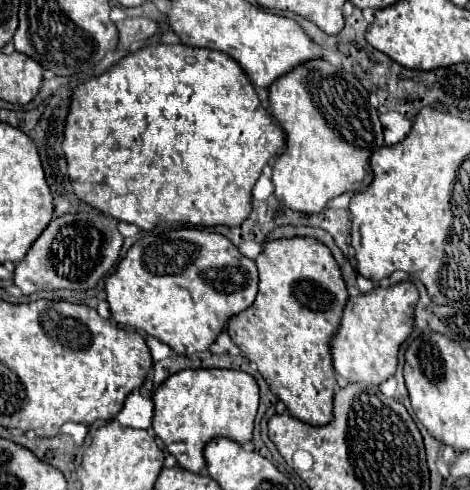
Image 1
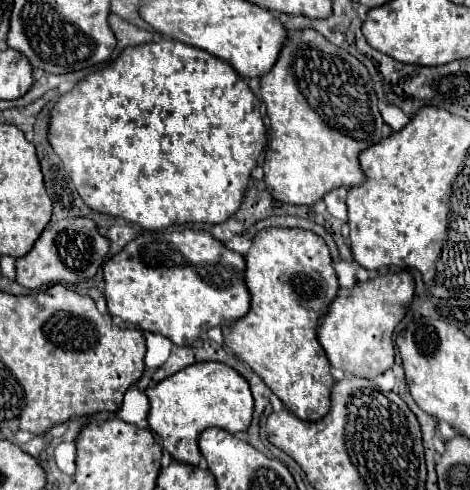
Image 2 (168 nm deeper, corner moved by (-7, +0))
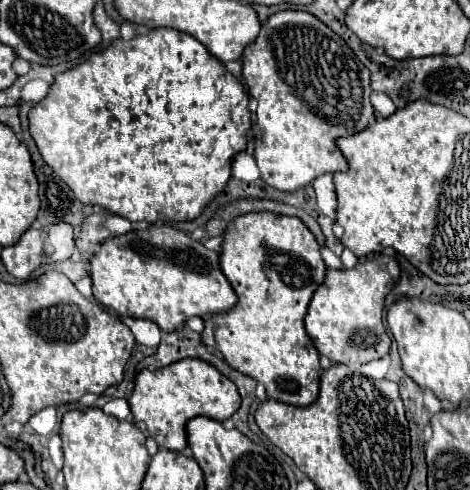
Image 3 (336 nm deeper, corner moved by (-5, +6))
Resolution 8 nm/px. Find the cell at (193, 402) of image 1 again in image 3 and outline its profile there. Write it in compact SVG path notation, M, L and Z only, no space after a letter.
M181 359L163 369L143 369L135 377L135 391L129 397L131 413L137 421L147 425L147 433L157 441L159 449L185 451L187 437L185 425L197 417L205 415L217 421L229 419L241 405L237 385L219 373L211 363L201 359Z

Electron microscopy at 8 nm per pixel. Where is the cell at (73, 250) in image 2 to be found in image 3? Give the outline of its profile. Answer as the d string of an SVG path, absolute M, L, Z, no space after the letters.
M59 221L59 223L53 223L53 225L47 225L47 227L31 227L23 233L23 237L11 245L11 247L5 247L3 253L1 253L1 261L5 265L5 269L17 277L19 281L27 281L31 277L31 273L35 269L39 269L41 265L47 265L47 263L59 263L59 261L67 261L71 259L73 255L73 249L75 249L75 235L73 235L73 227L69 227L65 221Z

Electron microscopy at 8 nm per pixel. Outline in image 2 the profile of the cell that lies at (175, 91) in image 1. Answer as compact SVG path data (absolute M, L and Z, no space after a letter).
M159 39L135 47L125 47L121 55L105 65L101 71L87 75L83 81L79 81L69 93L61 95L51 109L51 119L49 119L49 133L47 133L49 145L53 151L61 157L63 169L69 173L77 193L81 195L83 203L91 207L93 211L107 213L113 217L121 217L127 223L137 223L143 229L165 229L171 225L181 225L181 223L223 223L231 217L231 213L237 211L243 199L243 191L249 183L251 171L257 167L261 151L267 145L267 131L261 119L261 101L255 97L255 93L247 87L247 83L235 73L233 67L227 63L219 61L217 57L209 55L207 51L173 41L173 39Z

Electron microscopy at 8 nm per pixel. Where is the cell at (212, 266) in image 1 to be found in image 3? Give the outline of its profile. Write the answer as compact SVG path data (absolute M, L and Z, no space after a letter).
M151 225L147 229L135 229L125 235L107 239L91 257L91 279L93 295L101 305L117 311L121 317L129 315L137 319L149 319L167 333L177 331L191 317L207 317L221 311L225 313L237 303L233 287L221 273L219 251L209 251L201 241L191 239L187 233L171 225Z

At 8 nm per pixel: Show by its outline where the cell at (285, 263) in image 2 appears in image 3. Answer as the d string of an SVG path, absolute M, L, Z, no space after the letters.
M269 211L245 213L237 217L225 231L225 241L221 249L221 269L229 279L231 287L235 289L239 301L227 313L205 317L203 331L203 343L209 347L217 347L233 369L263 383L271 399L297 407L313 405L313 401L319 397L319 351L315 349L313 341L305 331L307 307L321 281L325 281L327 273L319 249L321 247L315 235L305 227L299 217L275 215Z

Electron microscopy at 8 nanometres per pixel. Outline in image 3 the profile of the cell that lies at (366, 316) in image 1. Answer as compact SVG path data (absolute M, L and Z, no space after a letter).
M385 255L357 263L353 269L327 271L323 285L315 291L305 315L305 329L321 355L329 357L331 363L363 365L389 353L391 339L383 327L383 309L385 297L401 277L399 271L395 257Z

